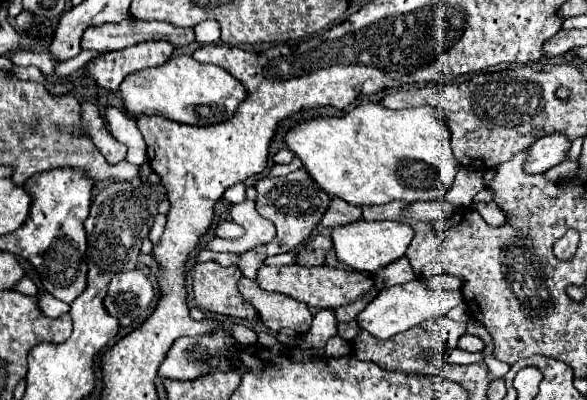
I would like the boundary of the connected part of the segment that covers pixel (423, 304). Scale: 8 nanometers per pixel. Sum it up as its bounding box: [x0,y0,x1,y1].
[356,280,462,340]

